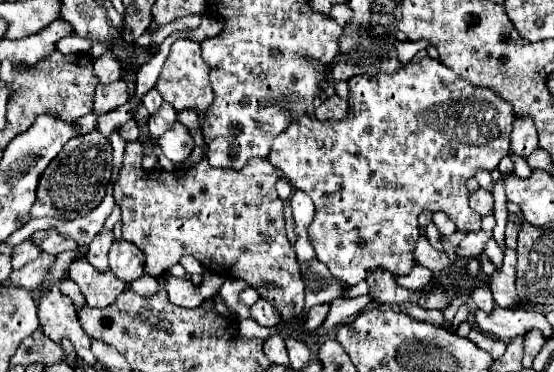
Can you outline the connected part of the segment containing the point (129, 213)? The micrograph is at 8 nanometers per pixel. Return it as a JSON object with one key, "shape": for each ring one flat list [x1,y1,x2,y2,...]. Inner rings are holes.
{"shape":[[135,140,133,144,125,146,125,158,123,166,119,170,119,178,113,186,113,198,115,204,121,206,121,226,123,226,123,238,137,244,145,254,145,270,151,276,161,274,169,266,177,264,181,256,191,254,195,256,207,270,215,274,229,274,231,278,241,278,249,282,261,298,269,300,285,326,295,326,303,316,303,282,301,274,295,268,295,248,289,244,285,234,285,220,283,220,283,202,275,190,275,182,279,178,277,168,269,164,269,160,253,158,245,164,239,172,225,170,225,168,213,168,203,158,197,166,191,168,175,168,171,172,167,170,145,170,141,160,145,156,143,144]]}

